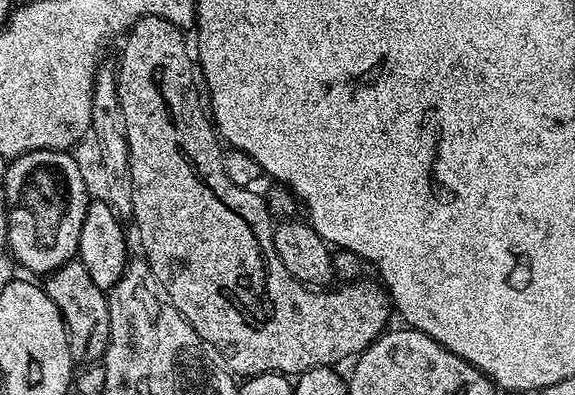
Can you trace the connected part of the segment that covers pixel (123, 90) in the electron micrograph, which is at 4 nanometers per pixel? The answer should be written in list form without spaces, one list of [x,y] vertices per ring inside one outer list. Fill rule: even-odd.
[[[141,16],[139,22],[123,37],[122,43],[124,45],[122,45],[122,51],[126,54],[126,72],[128,70],[134,70],[134,56],[136,58],[138,56],[152,56],[154,57],[157,76],[132,76],[132,72],[128,72],[128,76],[124,76],[124,71],[119,67],[116,68],[118,98],[122,102],[122,115],[126,118],[128,169],[130,170],[130,178],[132,179],[131,219],[133,221],[136,220],[136,232],[140,235],[140,244],[144,247],[144,256],[148,259],[149,266],[152,267],[150,269],[151,275],[156,276],[158,282],[162,282],[162,286],[170,294],[170,298],[174,302],[176,309],[194,326],[194,330],[199,334],[205,345],[209,349],[214,350],[214,352],[216,348],[217,353],[215,352],[215,355],[222,361],[223,367],[237,377],[261,376],[267,372],[299,374],[311,368],[326,368],[339,365],[339,360],[344,360],[347,356],[349,358],[359,356],[361,352],[365,352],[380,336],[384,335],[386,329],[389,327],[388,308],[390,312],[390,297],[387,291],[376,282],[373,282],[373,284],[352,284],[349,288],[336,288],[333,292],[320,292],[324,290],[313,290],[311,287],[301,284],[300,281],[295,280],[288,273],[286,266],[282,266],[282,262],[274,250],[274,238],[271,231],[261,237],[256,236],[250,230],[250,226],[246,226],[246,222],[242,222],[242,218],[238,218],[238,214],[234,214],[234,210],[230,210],[228,206],[222,206],[222,202],[218,202],[218,198],[214,198],[214,192],[220,192],[222,194],[222,186],[228,184],[228,180],[224,176],[230,171],[229,165],[224,164],[225,149],[222,147],[221,137],[217,133],[215,123],[210,119],[210,112],[206,107],[205,101],[202,99],[201,89],[200,92],[196,89],[198,76],[194,71],[194,60],[190,55],[189,45],[187,48],[184,44],[156,44],[156,27],[158,27],[158,21],[155,16]],[[208,178],[210,178],[210,186],[214,186],[214,191],[210,190],[210,186],[205,185]],[[264,288],[268,291],[269,301],[264,300]],[[271,308],[276,312],[320,312],[320,316],[314,317],[309,322],[308,328],[300,329],[295,328],[292,324],[272,324],[271,318],[268,317],[268,311]]]

